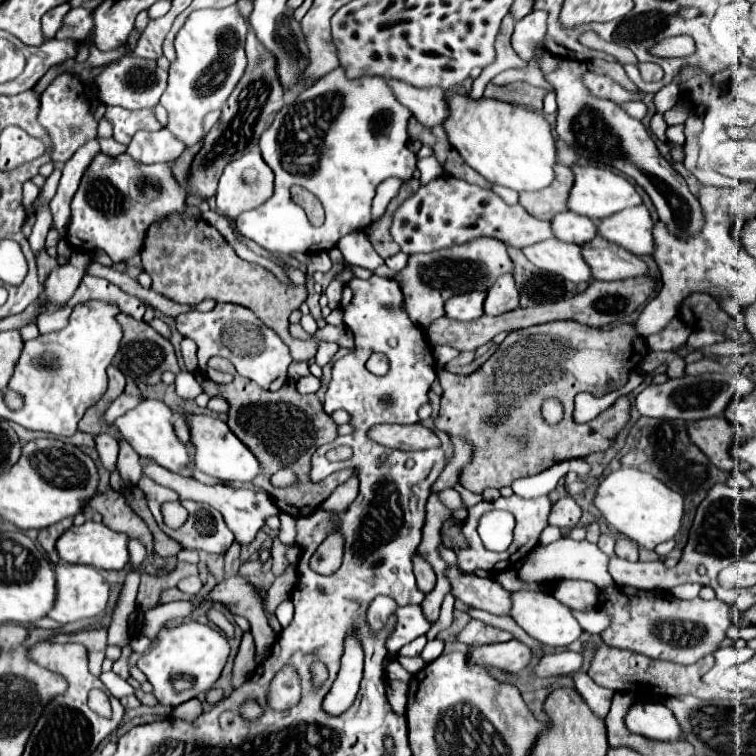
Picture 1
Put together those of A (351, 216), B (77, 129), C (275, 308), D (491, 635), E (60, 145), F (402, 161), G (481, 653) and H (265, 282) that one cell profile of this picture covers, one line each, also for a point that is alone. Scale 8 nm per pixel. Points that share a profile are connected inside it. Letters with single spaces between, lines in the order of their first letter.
A F
B E
C H
D
G

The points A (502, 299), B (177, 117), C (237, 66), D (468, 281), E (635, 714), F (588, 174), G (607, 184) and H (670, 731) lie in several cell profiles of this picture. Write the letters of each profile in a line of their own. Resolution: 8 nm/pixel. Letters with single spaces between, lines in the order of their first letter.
A
B C
D
E H
F G

